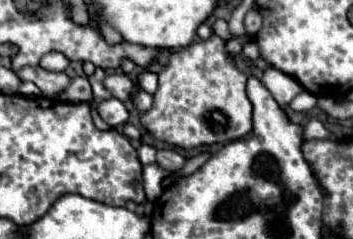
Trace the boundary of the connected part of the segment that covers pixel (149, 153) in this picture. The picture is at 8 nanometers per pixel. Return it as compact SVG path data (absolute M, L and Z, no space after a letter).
M144 143L137 149L139 160L143 165L156 163L156 152L154 147Z

